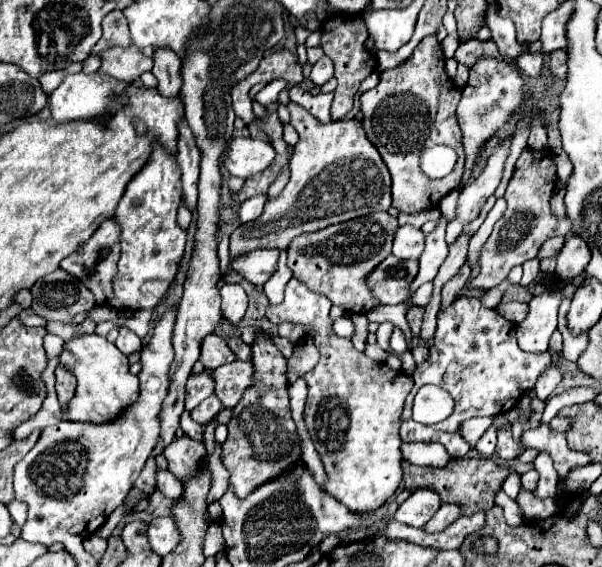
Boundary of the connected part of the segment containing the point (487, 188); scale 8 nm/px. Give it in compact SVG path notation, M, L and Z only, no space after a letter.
M510 139L494 149L494 155L488 159L488 165L482 171L482 175L460 191L458 205L456 205L456 217L454 221L448 223L448 229L446 229L448 247L454 245L454 241L464 233L464 225L474 221L480 215L480 209L484 207L486 199L496 191L508 151L510 151Z

